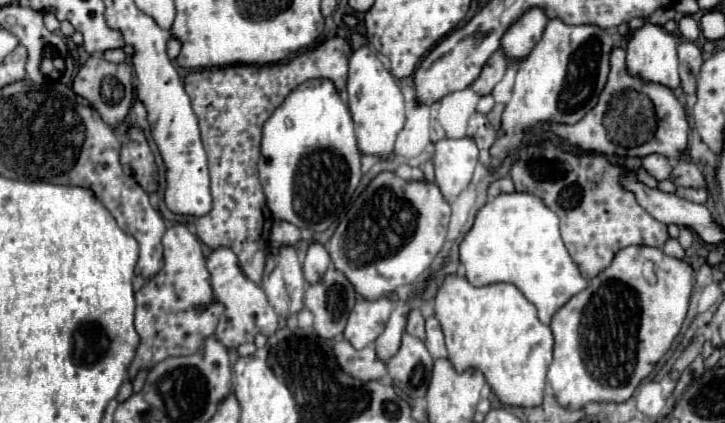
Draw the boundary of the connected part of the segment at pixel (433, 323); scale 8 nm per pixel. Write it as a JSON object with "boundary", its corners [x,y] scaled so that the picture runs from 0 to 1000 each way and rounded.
{"boundary":[[[589,752],[586,761],[586,775],[589,775],[589,804],[586,804],[586,818],[592,827],[592,837],[597,846],[617,846],[617,823],[614,823],[614,809],[611,809],[611,785],[608,785],[608,766],[603,752]]]}

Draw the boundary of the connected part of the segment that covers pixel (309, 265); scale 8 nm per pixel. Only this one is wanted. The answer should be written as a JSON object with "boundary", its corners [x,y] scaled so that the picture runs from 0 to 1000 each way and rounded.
{"boundary":[[[432,572],[423,591],[423,610],[418,619],[418,648],[426,671],[443,667],[448,638],[457,629],[457,610],[451,600],[451,586],[440,572]]]}

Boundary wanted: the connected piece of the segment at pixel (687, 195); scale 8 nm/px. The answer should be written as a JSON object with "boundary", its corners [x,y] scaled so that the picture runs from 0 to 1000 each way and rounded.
{"boundary":[[[934,444],[931,459],[937,468],[945,468],[945,473],[953,473],[953,478],[961,478],[961,482],[975,478],[975,449],[970,449],[970,444]]]}

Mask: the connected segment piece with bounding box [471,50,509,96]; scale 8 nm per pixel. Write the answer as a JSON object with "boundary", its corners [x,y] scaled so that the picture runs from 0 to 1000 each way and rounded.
{"boundary":[[[686,118],[686,123],[674,137],[674,147],[666,156],[666,165],[663,165],[661,184],[655,189],[655,199],[650,203],[650,213],[655,213],[661,227],[674,222],[674,217],[680,213],[680,203],[694,184],[694,175],[697,175],[697,165],[699,165],[699,147],[702,147],[702,142],[697,137],[694,118]]]}

